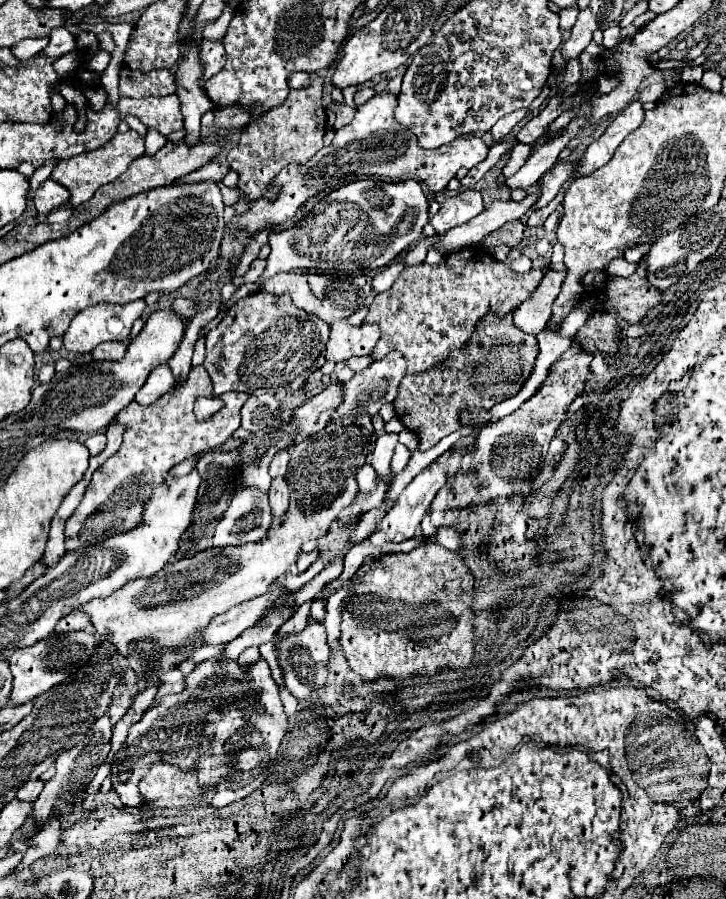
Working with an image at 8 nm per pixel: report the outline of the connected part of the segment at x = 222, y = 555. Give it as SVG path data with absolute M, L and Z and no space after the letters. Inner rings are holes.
M353 413L341 423L339 419L333 419L321 433L293 447L285 475L291 491L289 511L283 525L275 531L267 531L261 541L239 547L213 547L193 557L175 559L161 569L161 573L129 581L109 597L93 599L83 605L83 611L95 625L97 635L109 637L117 651L125 655L123 659L129 663L129 669L146 681L146 689L136 695L127 714L115 724L108 758L87 785L86 796L99 791L111 774L111 761L125 743L128 729L155 705L157 679L163 673L178 668L183 657L189 657L199 647L199 639L203 637L201 629L205 629L215 615L225 613L233 605L267 593L271 583L297 561L301 545L309 539L319 539L325 535L342 508L353 502L358 492L355 475L369 453L365 429L373 429L371 417L363 419L363 415ZM337 479L339 483L335 485ZM341 480L344 480L344 484Z

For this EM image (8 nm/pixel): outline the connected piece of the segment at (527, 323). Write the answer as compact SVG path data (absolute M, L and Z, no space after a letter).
M547 269L535 293L513 313L513 325L531 335L541 333L551 315L551 303L559 295L563 279L565 279L565 271Z

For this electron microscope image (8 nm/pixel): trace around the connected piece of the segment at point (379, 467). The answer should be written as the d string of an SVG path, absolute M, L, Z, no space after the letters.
M381 429L377 441L375 441L375 449L373 449L373 459L371 465L377 471L379 479L387 479L389 477L389 463L393 457L393 447L399 441L399 433L389 433L385 429Z

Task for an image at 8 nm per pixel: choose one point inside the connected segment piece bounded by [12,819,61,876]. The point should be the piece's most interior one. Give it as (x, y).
(45, 843)

